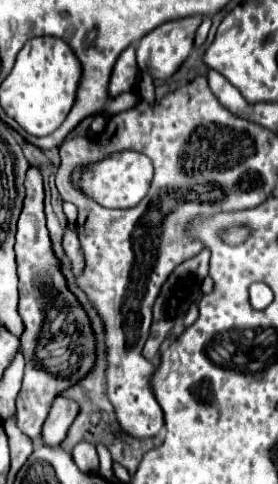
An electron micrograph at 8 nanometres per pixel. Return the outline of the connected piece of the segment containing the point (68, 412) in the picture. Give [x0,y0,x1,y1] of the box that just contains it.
[42,397,78,447]

